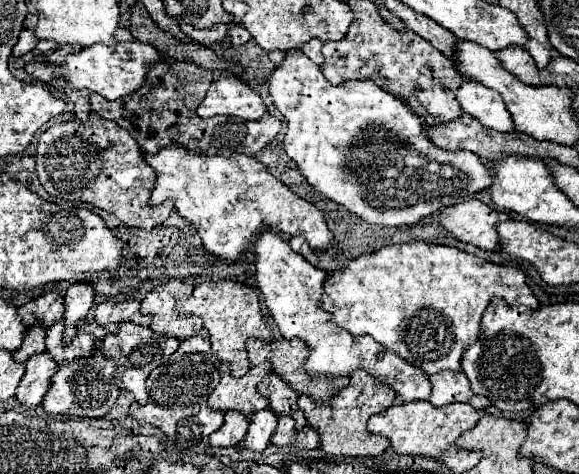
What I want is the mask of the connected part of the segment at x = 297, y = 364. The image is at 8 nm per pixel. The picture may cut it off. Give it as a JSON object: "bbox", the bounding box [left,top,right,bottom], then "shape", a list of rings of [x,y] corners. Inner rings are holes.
{"bbox":[247,338,349,400],"shape":[[[249,338],[247,340],[247,354],[251,366],[261,364],[265,360],[271,362],[273,372],[279,374],[281,378],[285,378],[285,382],[289,386],[293,386],[299,394],[311,396],[313,400],[329,400],[331,396],[335,396],[341,388],[345,388],[349,384],[349,376],[341,376],[341,378],[327,378],[327,376],[309,376],[305,372],[305,360],[309,356],[309,346],[305,342],[301,342],[299,338],[291,338],[291,340],[275,340],[275,342],[261,342],[257,338]],[[329,386],[331,386],[331,396],[329,396]]]}

